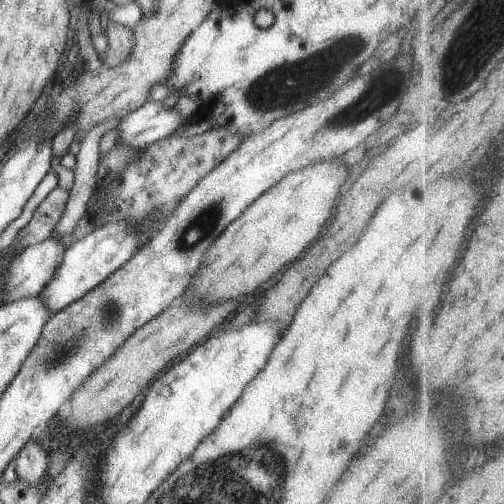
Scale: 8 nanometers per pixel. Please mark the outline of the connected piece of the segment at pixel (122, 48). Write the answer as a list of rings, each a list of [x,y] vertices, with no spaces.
[[[108,20],[105,27],[105,38],[107,39],[107,50],[103,52],[99,59],[101,66],[105,66],[105,68],[115,67],[119,65],[119,62],[129,58],[131,48],[135,46],[131,28]]]

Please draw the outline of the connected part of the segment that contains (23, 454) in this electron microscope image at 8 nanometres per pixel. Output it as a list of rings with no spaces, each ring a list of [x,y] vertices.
[[[43,439],[32,440],[32,443],[25,444],[14,458],[17,478],[27,482],[27,486],[31,486],[31,488],[45,482],[47,451],[48,447]]]

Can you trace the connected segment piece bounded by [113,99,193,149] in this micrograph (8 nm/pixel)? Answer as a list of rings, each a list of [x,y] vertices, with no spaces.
[[[151,99],[141,104],[133,113],[127,114],[123,120],[114,122],[119,138],[118,142],[125,146],[147,146],[174,134],[175,130],[187,124],[193,117],[187,118],[173,109],[163,106],[161,101]]]

